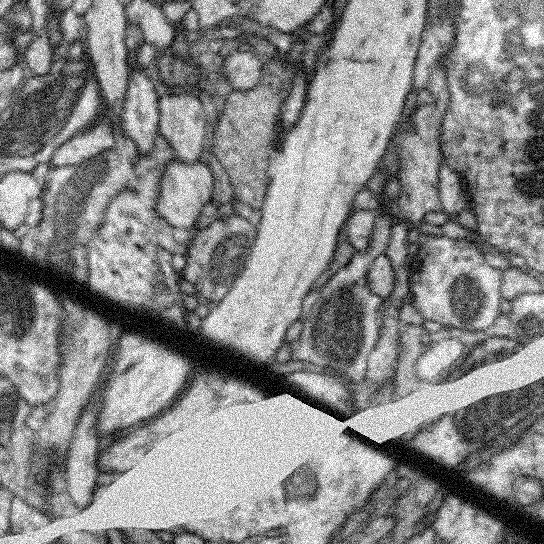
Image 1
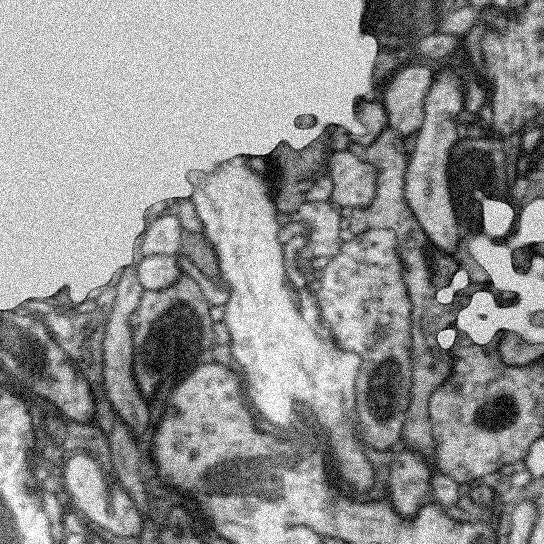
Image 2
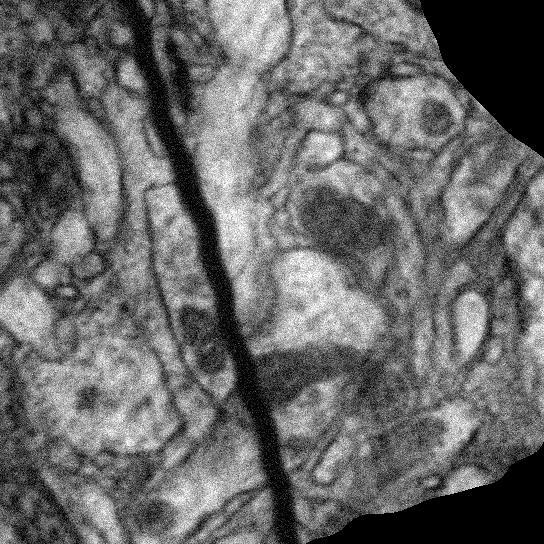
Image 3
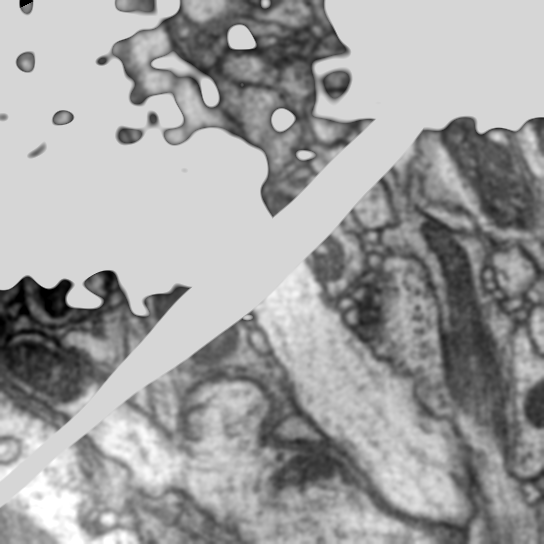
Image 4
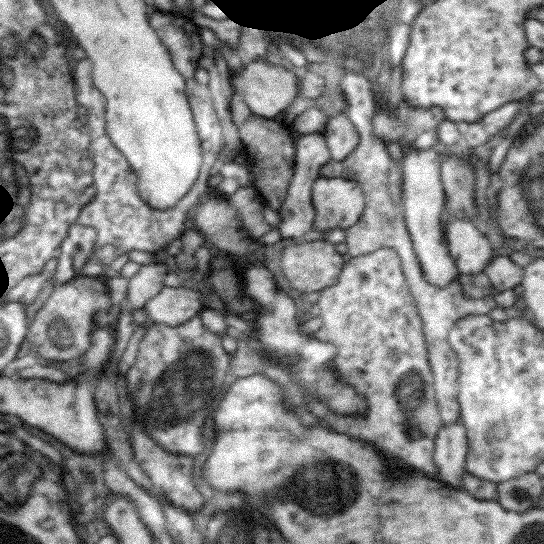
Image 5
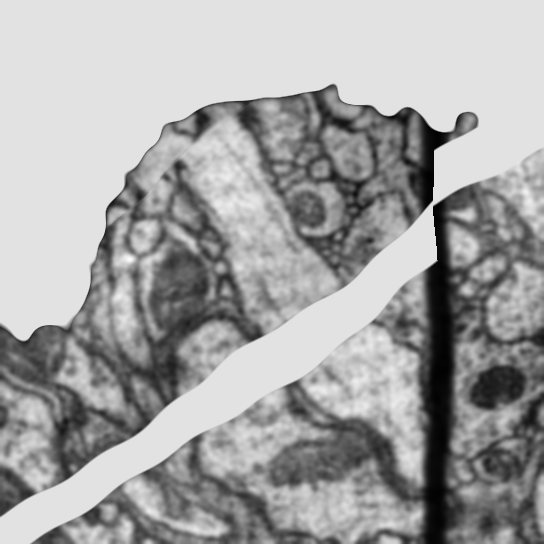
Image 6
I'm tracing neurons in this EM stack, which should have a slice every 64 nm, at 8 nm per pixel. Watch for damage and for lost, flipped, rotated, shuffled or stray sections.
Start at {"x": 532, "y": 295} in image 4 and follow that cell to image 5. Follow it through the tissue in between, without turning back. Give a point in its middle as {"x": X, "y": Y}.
{"x": 504, "y": 274}

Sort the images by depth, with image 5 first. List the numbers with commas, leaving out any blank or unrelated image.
5, 3, 2, 6, 1, 4

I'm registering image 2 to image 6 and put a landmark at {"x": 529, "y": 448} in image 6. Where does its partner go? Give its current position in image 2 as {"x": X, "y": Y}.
{"x": 515, "y": 484}

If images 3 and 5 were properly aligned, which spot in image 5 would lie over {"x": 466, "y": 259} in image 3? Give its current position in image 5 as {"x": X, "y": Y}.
{"x": 104, "y": 471}

